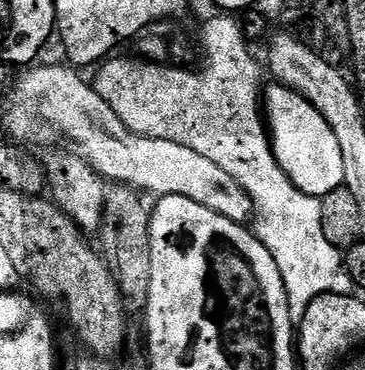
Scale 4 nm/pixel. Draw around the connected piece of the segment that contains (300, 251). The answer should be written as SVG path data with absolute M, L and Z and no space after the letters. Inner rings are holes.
M234 16L218 17L222 18L212 19L202 30L206 40L204 56L210 60L210 67L203 74L193 74L193 69L179 68L173 64L149 60L133 62L130 58L111 56L97 67L98 75L92 78L92 85L108 108L112 108L112 112L124 120L129 130L140 136L172 140L172 144L184 144L184 148L200 152L200 156L212 160L212 164L220 164L220 168L224 168L224 172L228 172L228 176L232 176L232 180L236 180L236 184L248 192L256 211L256 233L264 248L272 252L276 268L280 268L288 296L290 320L297 324L304 320L304 312L308 312L308 304L312 304L316 296L331 293L335 289L334 281L338 274L340 278L344 270L344 254L328 244L328 236L324 236L322 200L300 192L300 188L292 184L276 160L272 139L264 121L264 70L258 67L257 60L250 55L252 46L244 33L243 23L239 19L237 22Z

